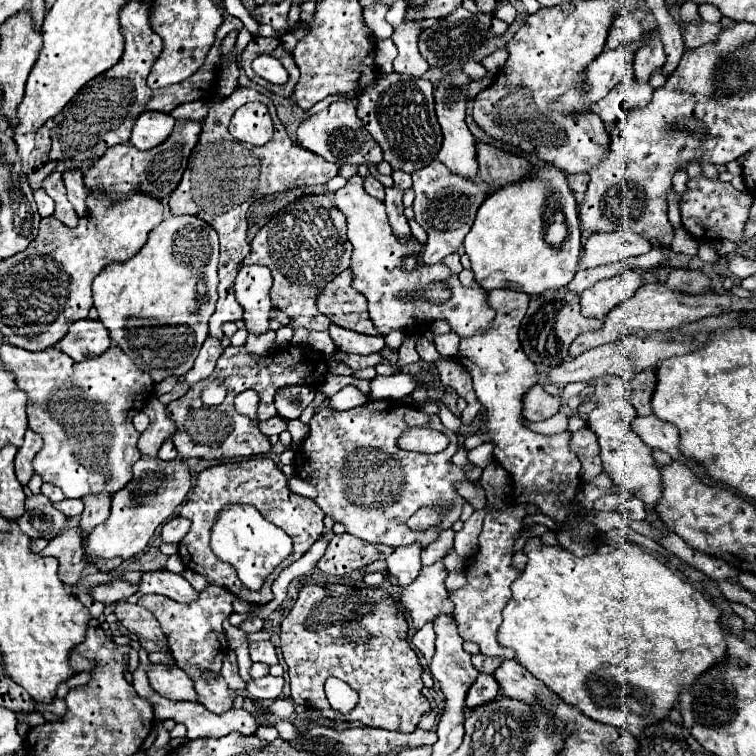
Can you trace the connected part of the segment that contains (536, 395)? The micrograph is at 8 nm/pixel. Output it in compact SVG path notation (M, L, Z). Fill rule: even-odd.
M539 384L533 386L527 394L525 394L525 404L523 404L523 416L529 422L541 422L551 418L553 414L557 414L557 410L561 408L561 398L559 396L551 396L547 394Z

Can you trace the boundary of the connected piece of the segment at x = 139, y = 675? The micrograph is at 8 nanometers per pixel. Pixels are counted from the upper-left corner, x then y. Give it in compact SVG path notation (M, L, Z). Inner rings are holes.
M139 648L139 666L133 670L133 686L137 690L137 694L143 698L143 700L149 700L153 704L153 710L155 710L155 718L159 720L175 720L177 724L185 724L187 728L187 738L189 740L197 740L197 738L221 738L221 736L227 736L231 732L239 732L243 736L253 736L259 728L257 720L243 708L231 708L227 712L221 712L221 714L213 714L213 712L207 712L205 706L197 704L197 702L177 702L177 700L169 700L169 698L163 698L161 694L157 694L149 680L147 680L147 650Z

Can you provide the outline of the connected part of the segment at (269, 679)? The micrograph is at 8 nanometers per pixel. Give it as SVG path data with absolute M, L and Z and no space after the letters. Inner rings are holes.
M271 674L247 682L247 692L255 700L275 700L281 694L281 688L283 688L283 678Z

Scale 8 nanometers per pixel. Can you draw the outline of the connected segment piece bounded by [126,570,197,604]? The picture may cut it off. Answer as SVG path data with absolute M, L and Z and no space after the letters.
M169 570L145 572L141 576L139 586L141 586L141 592L137 592L137 596L129 596L127 602L136 604L137 598L141 594L161 594L161 596L173 598L175 602L193 602L193 600L197 600L197 592L193 590L193 586L181 574L173 574Z

